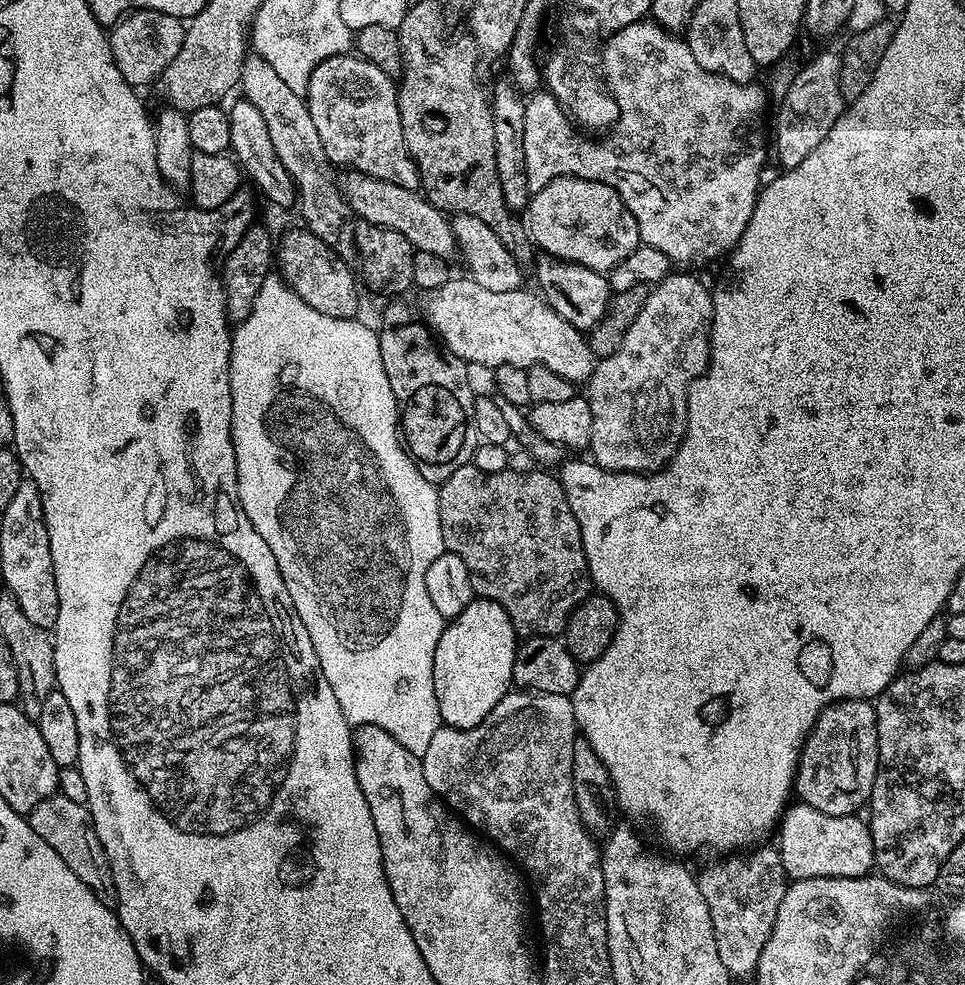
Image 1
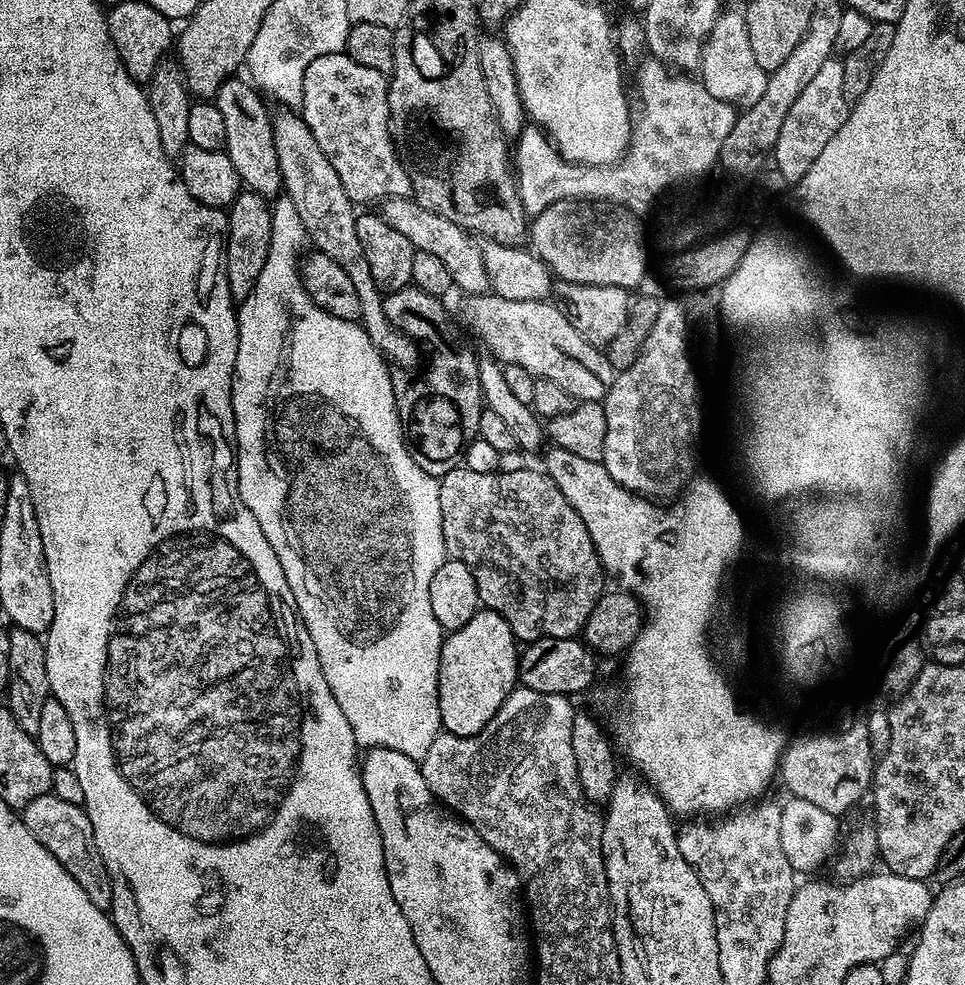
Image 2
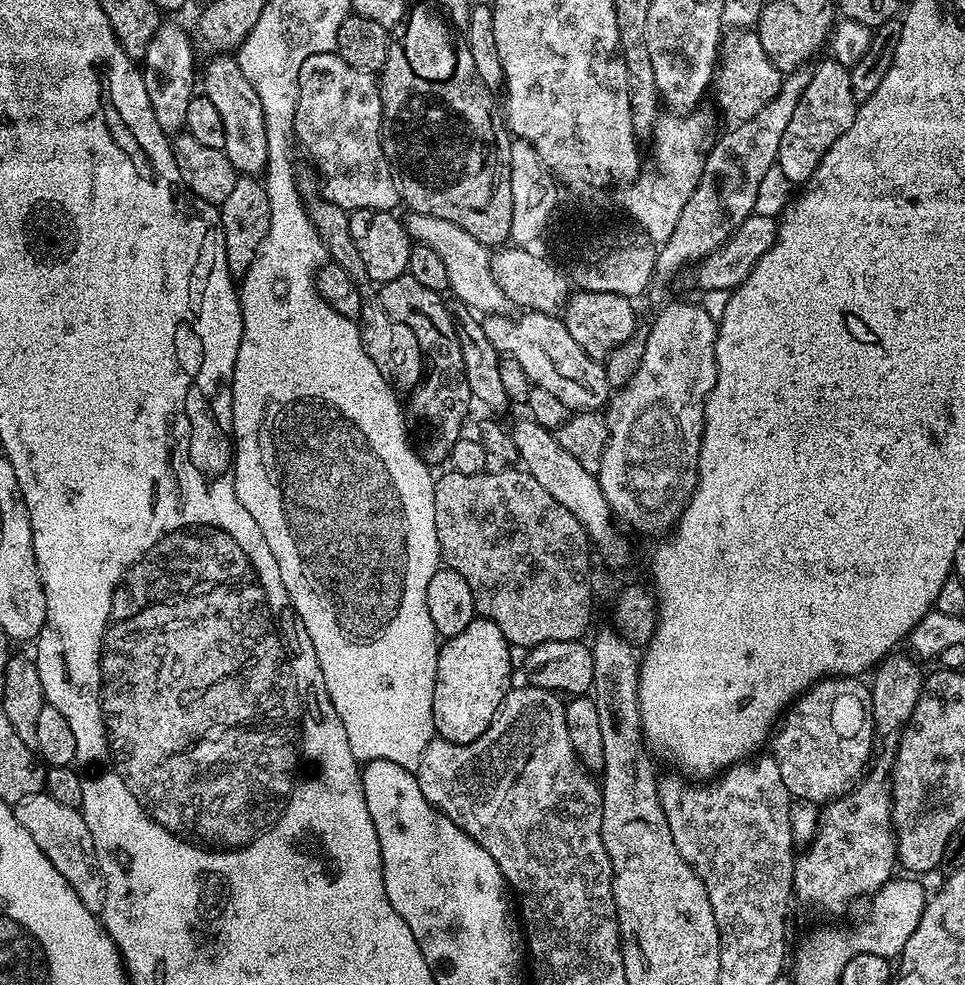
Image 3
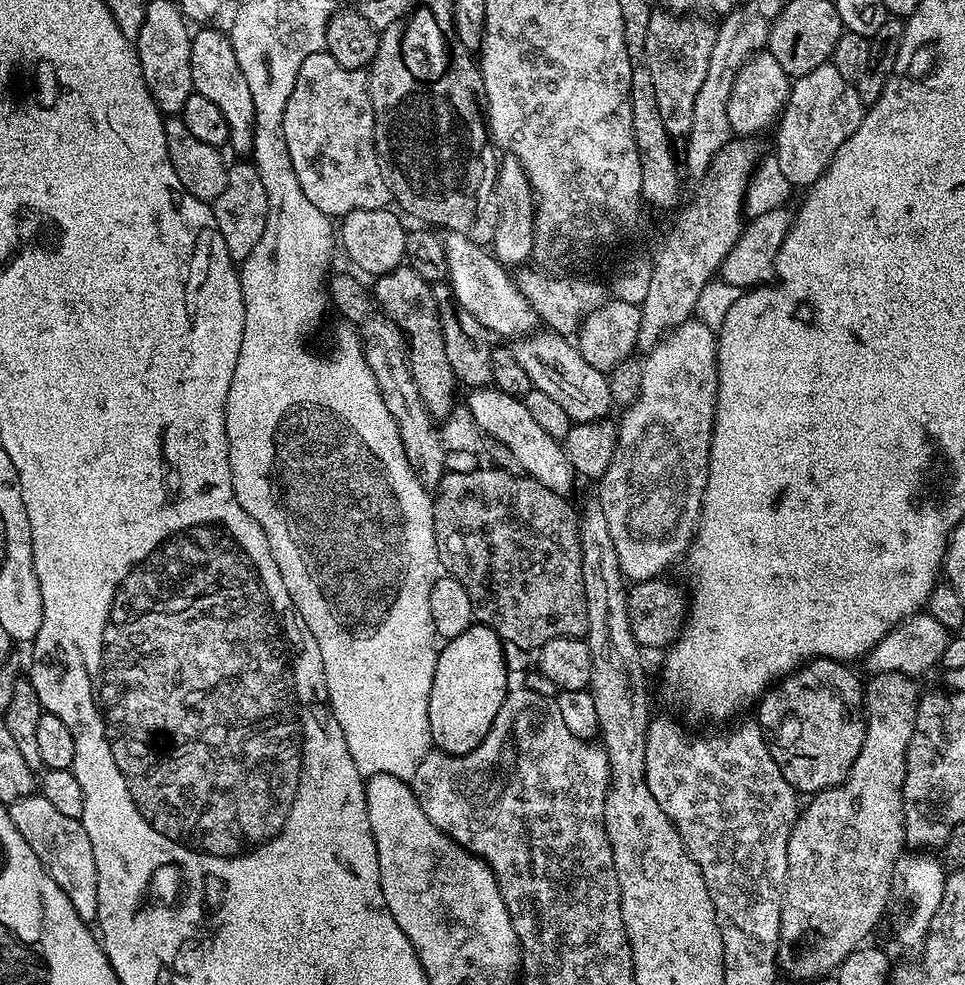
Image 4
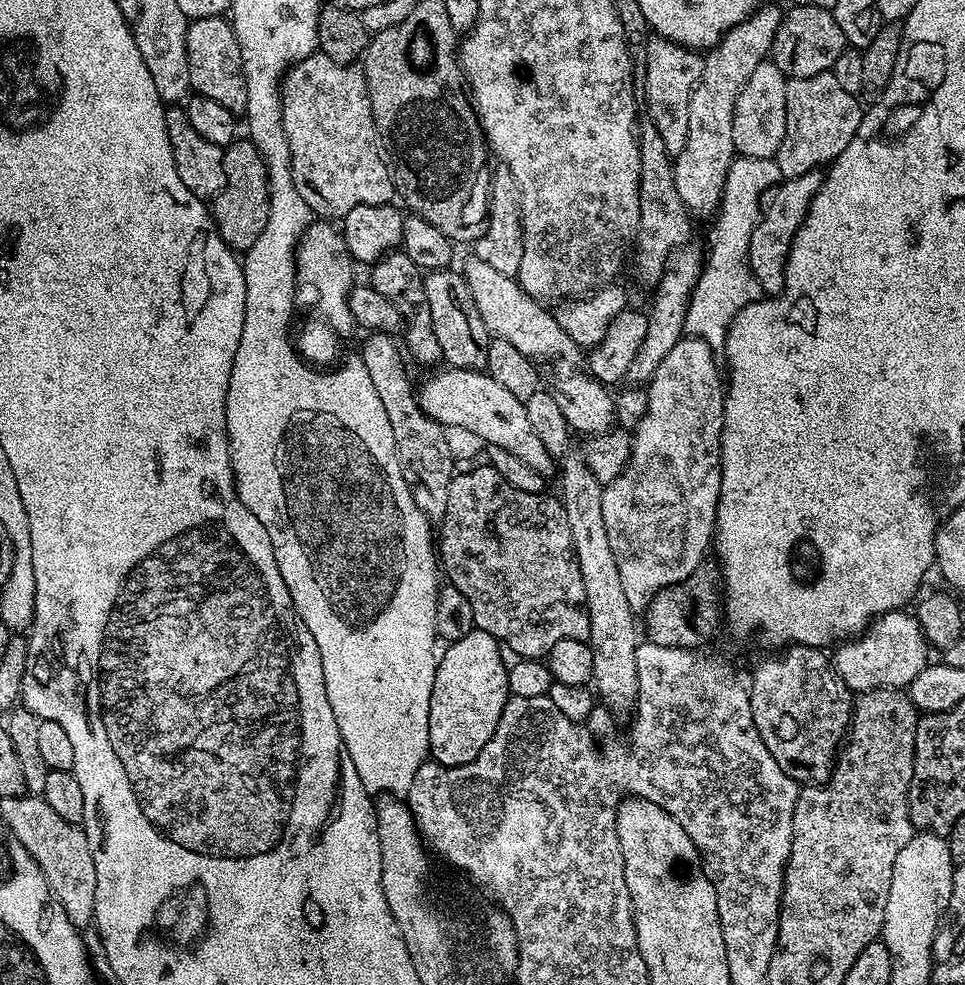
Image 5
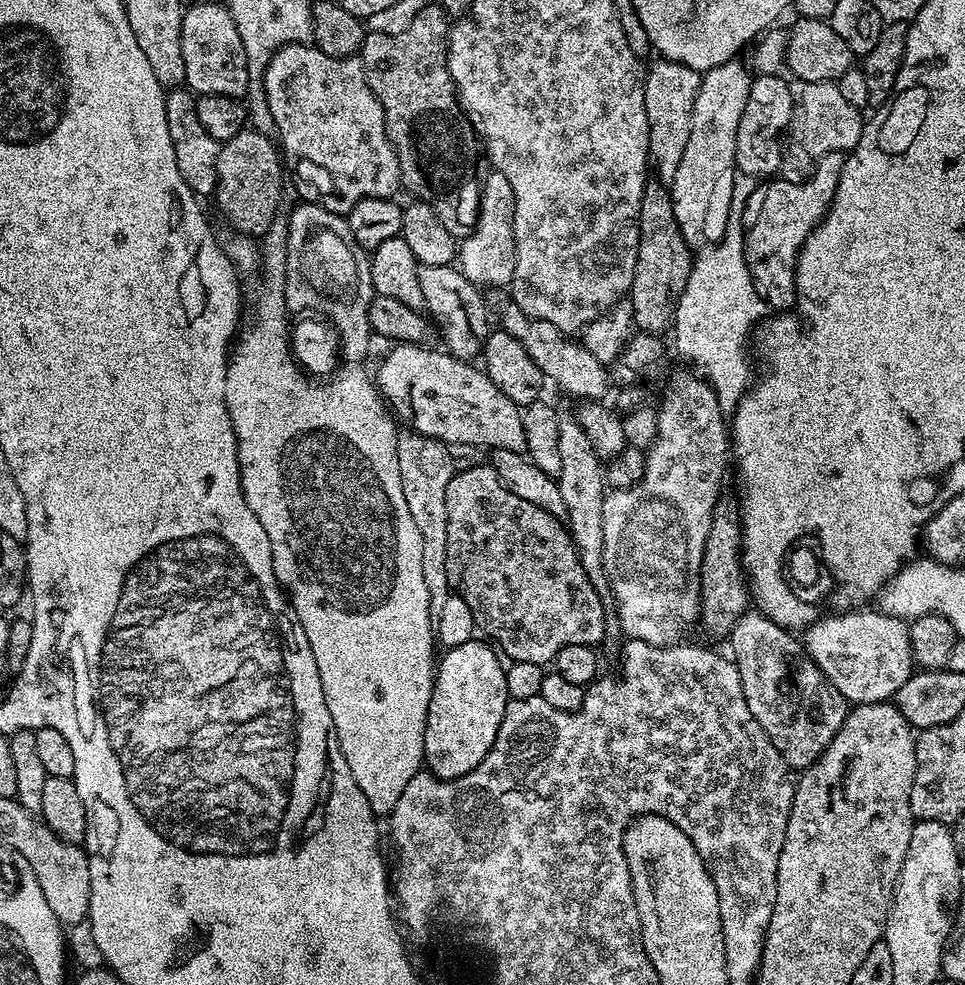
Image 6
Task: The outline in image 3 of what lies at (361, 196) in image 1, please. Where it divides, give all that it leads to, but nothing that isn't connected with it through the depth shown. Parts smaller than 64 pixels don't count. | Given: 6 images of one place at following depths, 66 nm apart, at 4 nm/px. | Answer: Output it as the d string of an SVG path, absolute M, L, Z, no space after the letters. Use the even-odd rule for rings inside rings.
M408 212L403 217L403 221L404 229L415 243L430 246L430 250L434 250L442 258L442 263L446 265L446 274L450 278L448 287L451 295L456 295L455 299L459 303L465 304L469 310L476 314L504 314L509 311L510 305L506 294L502 294L502 290L498 290L498 282L494 280L489 245L478 242L478 238L466 234L466 230L462 230L462 226L454 226L454 222L446 222L446 218L434 218L430 214Z

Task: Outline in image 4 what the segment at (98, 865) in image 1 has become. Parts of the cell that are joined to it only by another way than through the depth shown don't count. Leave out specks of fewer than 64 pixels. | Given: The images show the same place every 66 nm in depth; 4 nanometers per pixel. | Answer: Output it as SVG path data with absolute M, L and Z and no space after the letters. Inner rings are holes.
M33 794L15 800L7 805L6 814L12 819L12 827L26 842L30 842L30 850L38 854L44 871L62 886L62 894L70 898L70 906L78 910L78 918L86 922L95 921L98 914L98 866L94 866L94 850L90 846L90 838L86 838L86 830L79 820L60 813L46 798Z

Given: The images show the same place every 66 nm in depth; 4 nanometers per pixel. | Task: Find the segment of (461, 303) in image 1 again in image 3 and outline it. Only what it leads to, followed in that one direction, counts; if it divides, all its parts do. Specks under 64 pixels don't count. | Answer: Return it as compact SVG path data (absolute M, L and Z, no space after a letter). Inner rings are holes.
M550 312L519 313L517 320L511 320L508 314L488 314L483 317L482 323L486 330L486 338L495 346L496 351L504 356L512 356L522 370L526 370L529 380L533 385L542 390L550 390L554 398L559 398L573 413L595 412L603 409L610 399L610 387L606 378L604 364L599 359L591 357L578 346L570 336L570 330L566 330L563 319L559 315Z

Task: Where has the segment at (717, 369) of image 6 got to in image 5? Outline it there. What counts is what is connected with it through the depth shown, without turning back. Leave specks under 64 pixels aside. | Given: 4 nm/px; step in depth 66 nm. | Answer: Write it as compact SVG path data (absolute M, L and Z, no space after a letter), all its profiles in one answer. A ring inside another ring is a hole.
M737 155L728 171L724 195L714 216L716 225L712 228L712 245L706 248L706 259L689 300L684 324L684 331L689 337L704 340L714 350L723 345L733 318L746 305L761 299L760 284L750 267L752 231L762 215L760 195L771 193L781 179L775 159Z

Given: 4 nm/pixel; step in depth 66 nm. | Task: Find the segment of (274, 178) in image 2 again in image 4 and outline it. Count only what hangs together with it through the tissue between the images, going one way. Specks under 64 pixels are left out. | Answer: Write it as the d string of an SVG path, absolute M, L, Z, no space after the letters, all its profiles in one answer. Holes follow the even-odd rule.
M204 28L193 35L190 46L190 74L192 91L202 94L202 98L210 98L210 102L214 102L214 106L218 106L218 110L222 110L222 115L226 117L226 126L230 126L230 148L244 154L251 153L256 129L254 98L250 95L250 85L242 74L242 66L238 66L238 58L234 58L232 38L227 31Z

